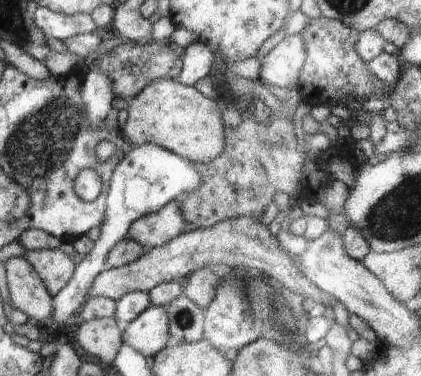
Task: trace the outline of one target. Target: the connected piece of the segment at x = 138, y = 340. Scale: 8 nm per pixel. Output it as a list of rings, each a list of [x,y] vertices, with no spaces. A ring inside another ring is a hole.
[[[149,306],[125,329],[125,343],[131,345],[144,358],[153,357],[172,343],[167,323],[167,307]]]

